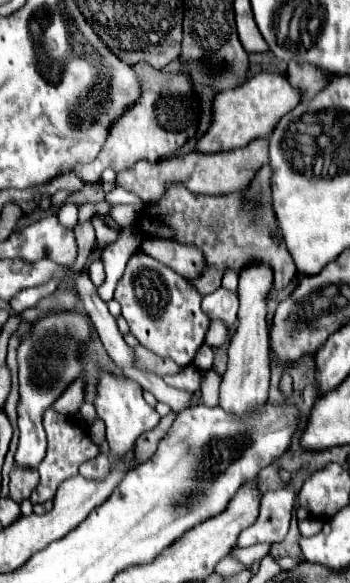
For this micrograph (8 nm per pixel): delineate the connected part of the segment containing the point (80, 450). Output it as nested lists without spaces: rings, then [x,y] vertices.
[[[48,409],[44,413],[44,429],[46,429],[46,435],[48,435],[48,451],[46,451],[46,457],[42,459],[42,463],[38,465],[40,483],[30,497],[32,503],[44,503],[44,501],[52,499],[62,481],[66,481],[72,475],[78,475],[78,467],[84,461],[90,461],[98,455],[98,447],[90,441],[88,433],[84,429],[78,429],[78,425],[74,425],[74,415],[72,417],[62,417],[58,413],[54,413],[52,409]]]

